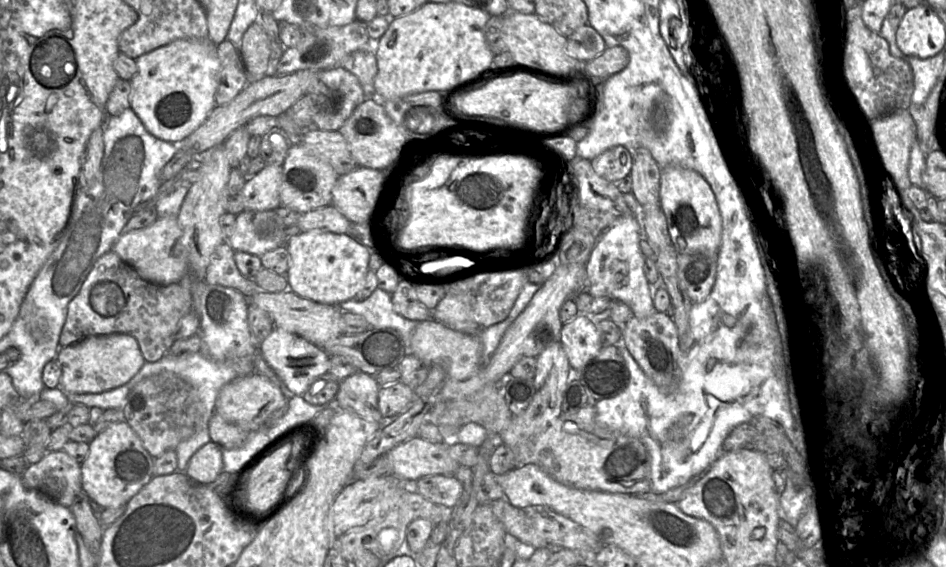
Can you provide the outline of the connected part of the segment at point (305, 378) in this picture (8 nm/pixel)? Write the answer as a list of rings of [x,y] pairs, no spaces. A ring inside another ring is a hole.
[[[276,327],[258,346],[258,351],[294,395],[301,396],[317,377],[330,370],[330,355],[306,339]]]

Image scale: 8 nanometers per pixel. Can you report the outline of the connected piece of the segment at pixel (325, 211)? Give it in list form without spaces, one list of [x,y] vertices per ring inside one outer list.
[[[332,204],[301,215],[297,225],[302,232],[321,230],[336,234],[346,234],[350,221]]]

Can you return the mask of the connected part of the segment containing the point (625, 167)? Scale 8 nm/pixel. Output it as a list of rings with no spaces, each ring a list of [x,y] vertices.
[[[618,145],[595,157],[591,163],[600,177],[616,183],[630,175],[633,158],[626,147]]]

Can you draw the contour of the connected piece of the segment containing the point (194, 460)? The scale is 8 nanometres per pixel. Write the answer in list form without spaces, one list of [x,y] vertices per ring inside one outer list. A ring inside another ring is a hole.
[[[208,442],[190,458],[185,473],[193,481],[210,484],[223,471],[222,448],[214,442]]]

